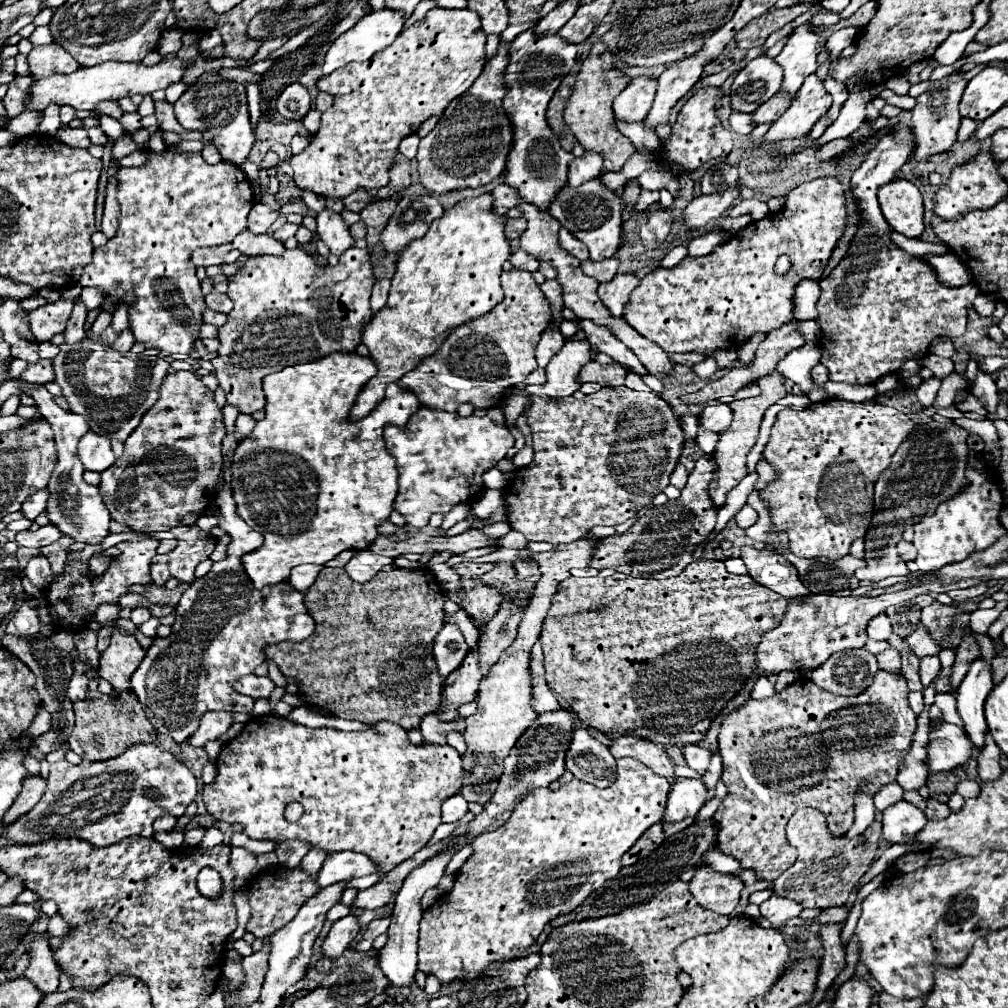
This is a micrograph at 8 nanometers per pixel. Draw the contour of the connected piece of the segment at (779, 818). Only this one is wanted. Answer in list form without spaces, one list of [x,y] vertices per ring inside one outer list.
[[[880,670],[872,686],[858,696],[836,696],[800,678],[782,692],[764,700],[748,700],[744,706],[724,716],[718,752],[724,764],[720,780],[726,784],[728,794],[712,816],[718,824],[718,848],[734,856],[742,868],[752,868],[762,880],[772,882],[796,860],[796,850],[786,840],[786,822],[798,808],[810,806],[820,810],[832,834],[846,834],[854,822],[854,788],[866,780],[874,784],[874,792],[878,792],[880,786],[894,782],[900,754],[910,748],[916,730],[916,714],[908,706],[906,696],[908,686],[900,672],[890,674]]]

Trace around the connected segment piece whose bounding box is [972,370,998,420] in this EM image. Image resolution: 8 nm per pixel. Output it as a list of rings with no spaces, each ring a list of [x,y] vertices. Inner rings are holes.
[[[978,370],[976,380],[972,384],[972,394],[982,400],[982,404],[988,410],[988,418],[994,420],[994,410],[996,410],[996,404],[998,404],[998,392],[996,392],[996,382],[992,380],[992,376]]]

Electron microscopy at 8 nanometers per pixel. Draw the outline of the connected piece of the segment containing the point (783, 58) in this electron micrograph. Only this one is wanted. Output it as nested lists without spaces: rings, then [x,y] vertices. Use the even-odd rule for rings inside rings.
[[[802,24],[792,32],[784,50],[776,56],[776,62],[784,70],[780,88],[782,94],[796,96],[804,80],[816,72],[818,68],[816,54],[822,42],[824,38],[816,34],[816,26],[812,24]]]

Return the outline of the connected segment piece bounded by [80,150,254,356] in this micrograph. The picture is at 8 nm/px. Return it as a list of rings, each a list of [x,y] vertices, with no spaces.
[[[170,150],[164,154],[148,152],[148,160],[140,168],[120,168],[120,228],[114,238],[94,250],[92,262],[80,276],[80,286],[98,288],[118,302],[122,302],[126,294],[134,294],[136,300],[128,304],[128,328],[132,330],[136,342],[144,344],[146,348],[156,348],[164,356],[190,356],[202,326],[202,312],[206,308],[190,254],[200,246],[218,246],[234,240],[234,236],[246,228],[246,216],[254,198],[252,192],[254,190],[244,172],[228,162],[210,166],[200,154],[176,154]]]

